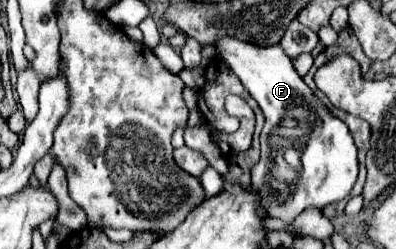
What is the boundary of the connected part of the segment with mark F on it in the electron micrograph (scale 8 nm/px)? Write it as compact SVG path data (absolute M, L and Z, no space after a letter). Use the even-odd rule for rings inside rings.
M224 35L216 39L216 55L228 63L266 117L260 135L260 161L252 167L252 189L260 195L264 211L292 225L306 207L324 209L346 199L358 177L354 139L348 127L326 109L296 73L282 45L260 47Z

